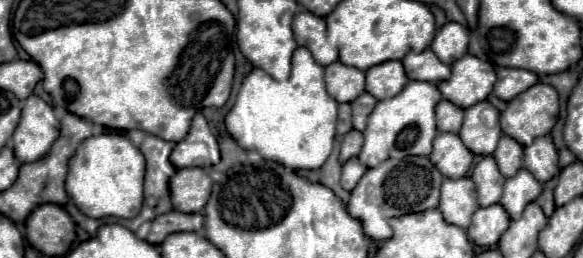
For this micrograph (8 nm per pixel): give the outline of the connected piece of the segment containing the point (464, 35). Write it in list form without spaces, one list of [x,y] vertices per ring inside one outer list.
[[[446,22],[434,36],[430,50],[436,52],[436,56],[444,64],[454,64],[460,56],[468,52],[468,32],[464,26],[456,22]]]

